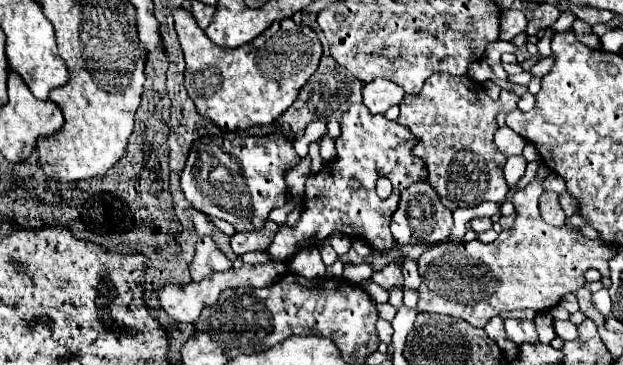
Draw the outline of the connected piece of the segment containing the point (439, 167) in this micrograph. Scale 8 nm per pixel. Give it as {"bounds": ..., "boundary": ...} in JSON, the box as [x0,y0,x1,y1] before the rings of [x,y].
{"bounds":[397,73,519,207],"boundary":[[[435,73],[425,81],[423,89],[417,95],[403,97],[403,101],[399,103],[401,113],[399,113],[397,123],[407,127],[413,133],[413,137],[417,139],[417,143],[413,147],[413,155],[425,163],[427,173],[429,173],[427,181],[439,193],[439,197],[445,197],[445,199],[457,203],[459,207],[477,207],[485,201],[493,201],[493,203],[505,201],[509,189],[503,179],[503,165],[505,165],[507,157],[503,157],[503,153],[499,153],[499,149],[495,149],[493,135],[499,129],[497,113],[499,111],[510,113],[515,110],[519,98],[503,89],[500,98],[493,101],[485,93],[485,89],[479,83],[475,83],[471,77],[467,77],[467,75],[455,77],[451,73]]]}

